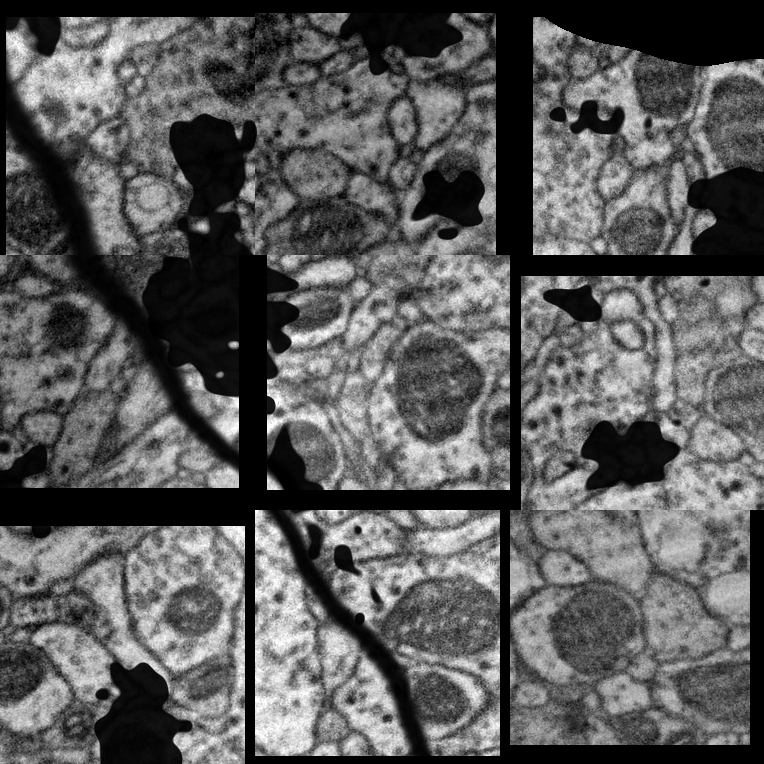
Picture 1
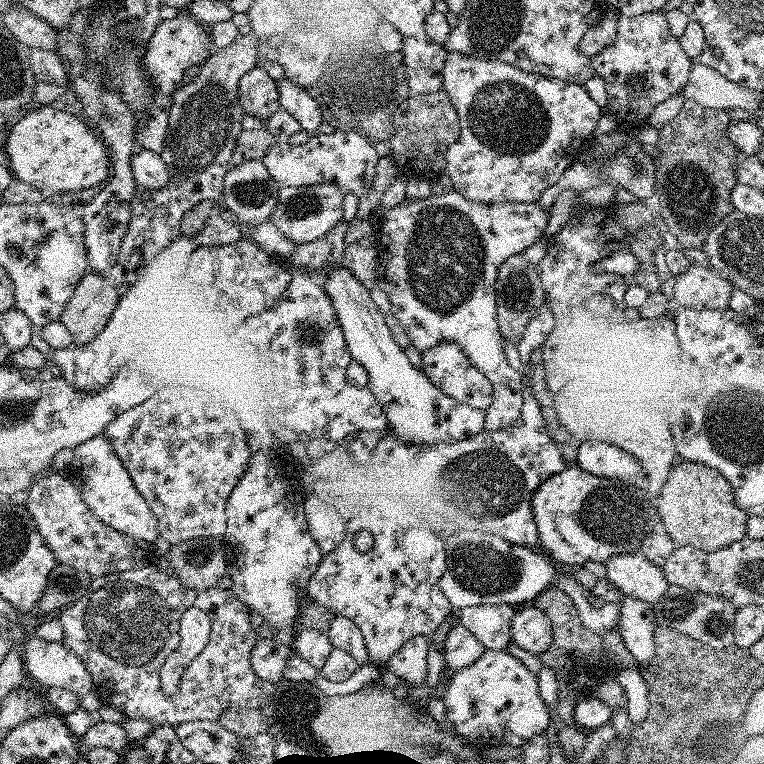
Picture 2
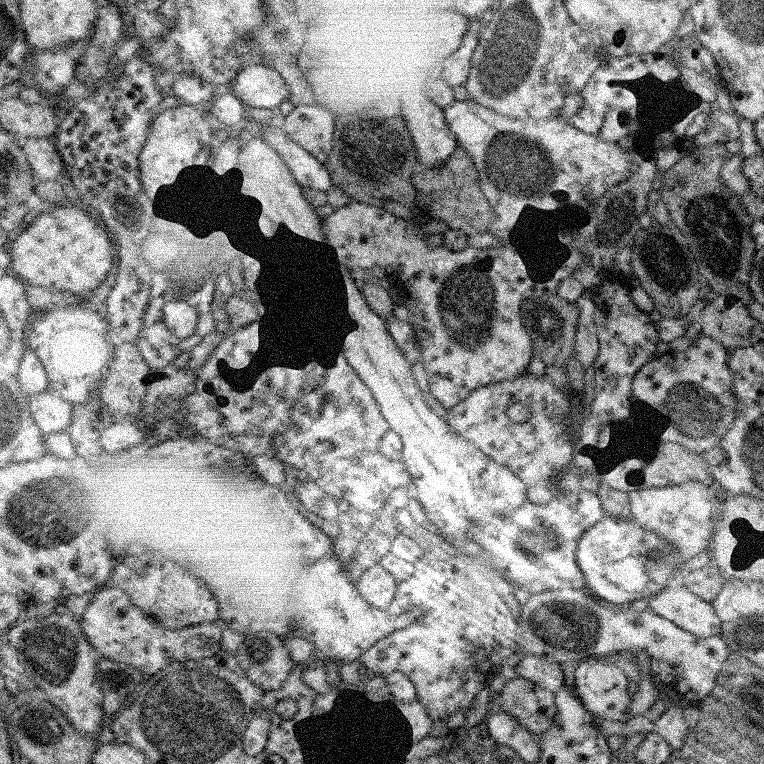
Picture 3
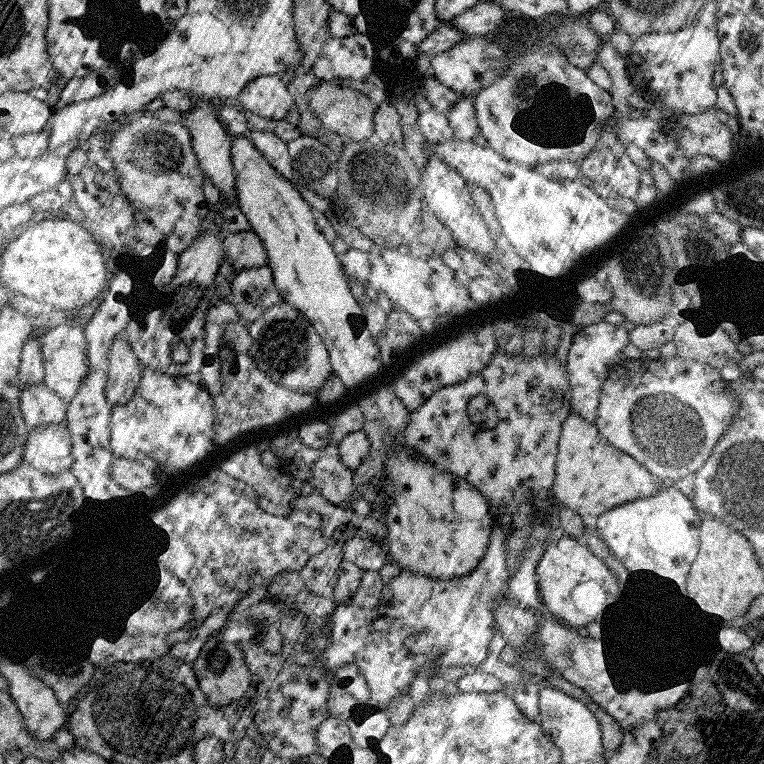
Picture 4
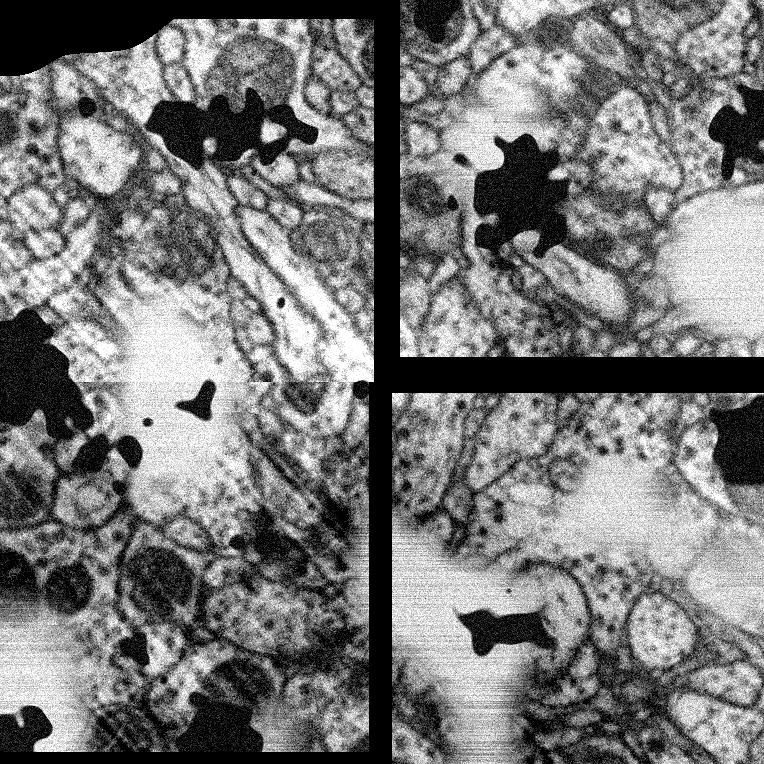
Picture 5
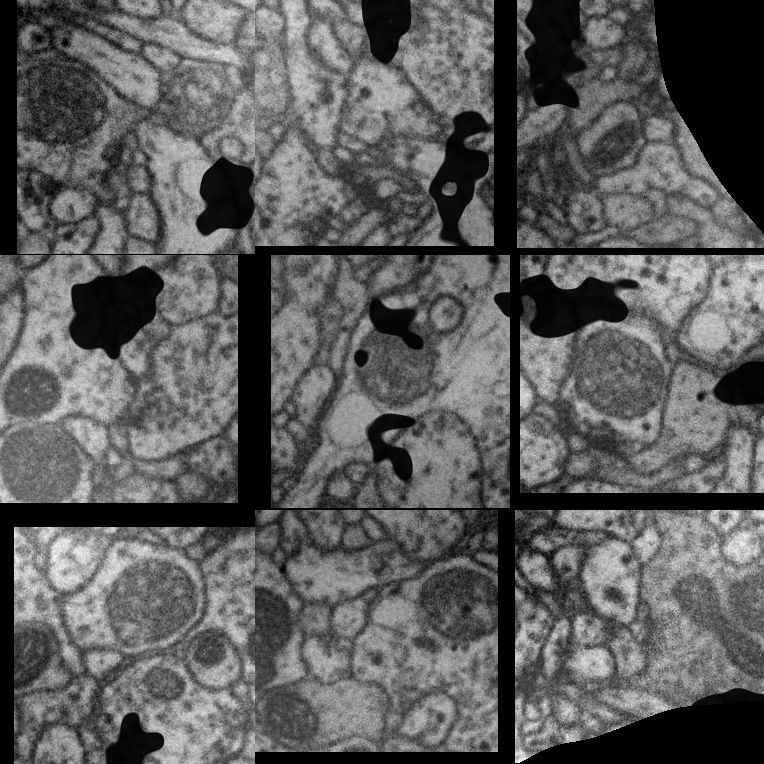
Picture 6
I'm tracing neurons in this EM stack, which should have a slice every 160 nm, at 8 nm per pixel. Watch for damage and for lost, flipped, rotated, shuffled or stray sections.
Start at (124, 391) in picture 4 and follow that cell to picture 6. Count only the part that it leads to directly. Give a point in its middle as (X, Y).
(1, 268)

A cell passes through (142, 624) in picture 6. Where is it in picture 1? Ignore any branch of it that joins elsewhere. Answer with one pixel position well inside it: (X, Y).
(105, 583)

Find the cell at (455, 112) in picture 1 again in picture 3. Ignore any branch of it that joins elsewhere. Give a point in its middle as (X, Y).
(457, 68)

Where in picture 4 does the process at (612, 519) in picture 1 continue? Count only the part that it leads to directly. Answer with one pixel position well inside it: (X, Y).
(589, 474)

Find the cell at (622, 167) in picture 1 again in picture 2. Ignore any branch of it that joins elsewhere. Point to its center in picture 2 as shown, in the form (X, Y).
(597, 39)

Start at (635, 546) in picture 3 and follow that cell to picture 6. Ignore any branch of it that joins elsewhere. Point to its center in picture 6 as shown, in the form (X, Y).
(536, 451)

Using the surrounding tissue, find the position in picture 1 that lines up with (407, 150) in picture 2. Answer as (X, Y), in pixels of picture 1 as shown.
(394, 271)

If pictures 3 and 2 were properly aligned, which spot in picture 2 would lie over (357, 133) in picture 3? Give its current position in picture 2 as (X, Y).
(344, 64)

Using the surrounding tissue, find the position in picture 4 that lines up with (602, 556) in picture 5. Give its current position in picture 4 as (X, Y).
(510, 494)

